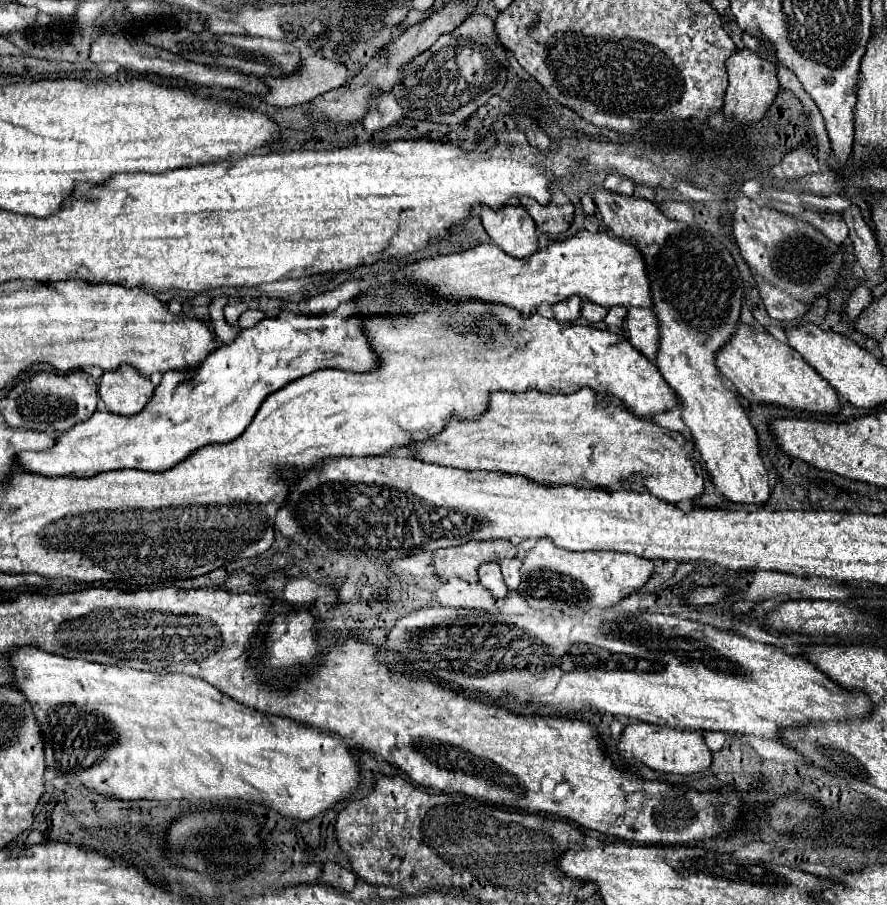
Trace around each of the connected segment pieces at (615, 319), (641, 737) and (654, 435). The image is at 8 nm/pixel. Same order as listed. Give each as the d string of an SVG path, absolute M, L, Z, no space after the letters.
M613 307L613 309L609 309L609 313L607 313L607 317L605 317L605 323L607 323L609 327L611 327L611 325L621 327L625 313L627 313L625 307Z
M639 721L629 723L623 729L621 741L619 741L619 755L621 755L621 761L631 769L643 763L657 773L671 773L671 775L693 775L709 769L711 765L711 751L707 749L701 733L679 731L679 729L639 723Z
M581 389L571 395L549 395L539 391L529 393L491 393L487 411L471 421L453 417L441 433L427 441L411 441L411 453L427 463L469 471L499 471L521 475L541 485L575 485L577 489L603 491L641 491L651 493L667 503L695 499L703 493L703 477L695 473L695 447L677 431L669 431L651 421L637 419L617 401L611 405L597 403L591 389Z

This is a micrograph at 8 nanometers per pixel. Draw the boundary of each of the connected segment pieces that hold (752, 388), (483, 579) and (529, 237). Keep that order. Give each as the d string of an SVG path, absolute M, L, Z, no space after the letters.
M739 321L731 341L719 349L715 363L737 391L755 403L775 403L811 413L835 413L839 409L835 389L795 349L773 339L765 329L759 331Z
M483 563L479 567L479 583L487 587L497 599L503 599L507 595L507 585L503 581L503 575L497 563Z
M483 205L481 223L493 243L511 257L529 257L535 253L535 223L523 207L503 205L503 209L487 209L487 205Z

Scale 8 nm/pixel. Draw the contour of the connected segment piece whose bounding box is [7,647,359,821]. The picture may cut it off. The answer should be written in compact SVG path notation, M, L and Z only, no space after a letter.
M17 647L9 653L9 667L13 673L11 685L21 691L27 701L33 707L35 721L41 727L41 737L45 743L45 765L47 769L55 769L65 773L67 779L81 783L85 789L117 797L117 799L209 799L216 804L224 804L232 799L243 799L246 802L265 803L273 809L277 809L283 815L295 817L295 819L311 819L317 817L321 811L329 809L333 803L339 799L351 795L357 785L359 785L359 769L357 761L351 753L351 745L345 743L339 735L331 735L327 731L313 729L309 725L301 725L293 719L281 719L277 715L265 715L257 709L249 709L231 697L223 695L217 691L213 685L199 677L189 677L189 675L157 675L157 673L147 673L147 671L137 671L137 669L127 669L127 667L107 667L101 663L91 663L83 659L67 659L61 655L51 655L39 647Z

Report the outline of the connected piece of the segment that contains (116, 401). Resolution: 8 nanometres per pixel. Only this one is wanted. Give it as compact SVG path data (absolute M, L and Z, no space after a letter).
M123 365L117 371L107 371L99 383L99 397L115 415L137 415L153 395L153 383L139 377L133 367Z

